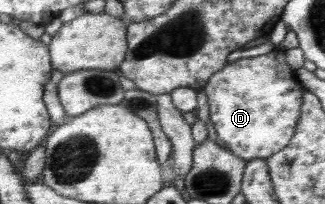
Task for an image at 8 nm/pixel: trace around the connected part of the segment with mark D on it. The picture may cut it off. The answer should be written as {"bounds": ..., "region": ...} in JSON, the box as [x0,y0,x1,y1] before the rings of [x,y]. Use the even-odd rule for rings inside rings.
{"bounds":[203,49,306,162],"region":[[[277,49],[252,58],[240,58],[227,64],[209,79],[203,91],[208,97],[209,117],[215,126],[217,137],[230,153],[246,162],[269,158],[289,146],[294,138],[299,123],[299,112],[306,95],[306,90],[298,81],[297,71],[292,70],[285,59],[285,51]]]}

